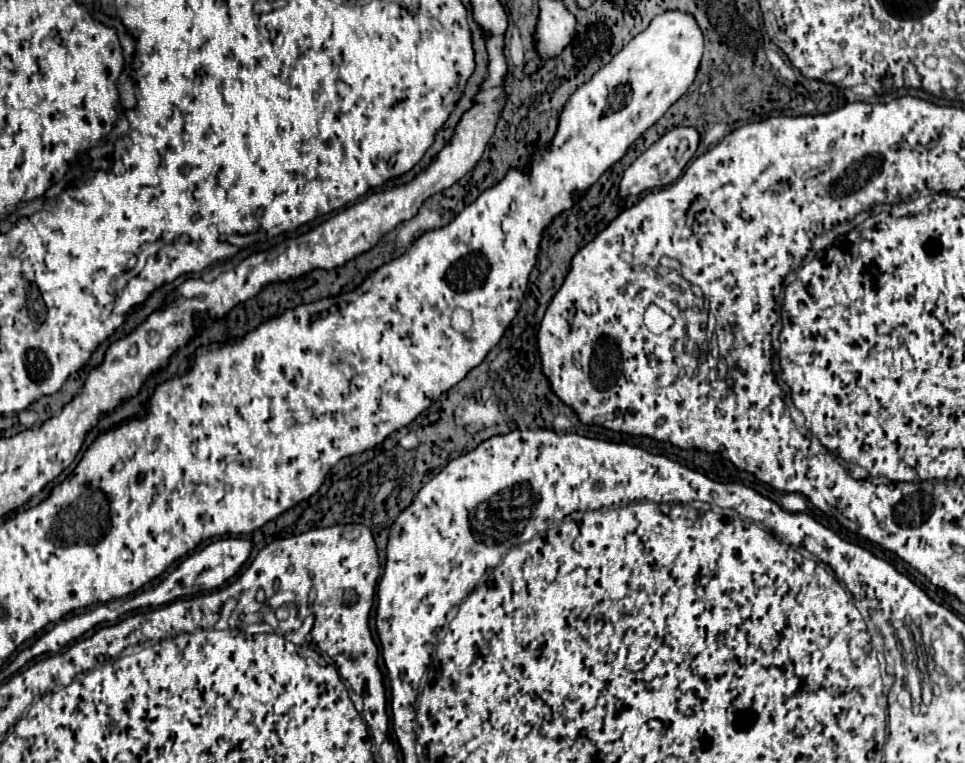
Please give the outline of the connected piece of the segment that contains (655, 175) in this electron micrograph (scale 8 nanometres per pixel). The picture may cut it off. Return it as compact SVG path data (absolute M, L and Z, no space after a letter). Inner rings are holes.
M675 128L667 134L663 134L653 146L649 146L625 172L623 172L623 178L621 178L621 184L619 184L619 196L621 198L627 198L627 196L637 196L645 190L651 190L651 188L661 188L661 186L667 186L667 184L673 184L683 168L687 166L687 162L693 158L695 150L699 146L699 134L695 128Z

